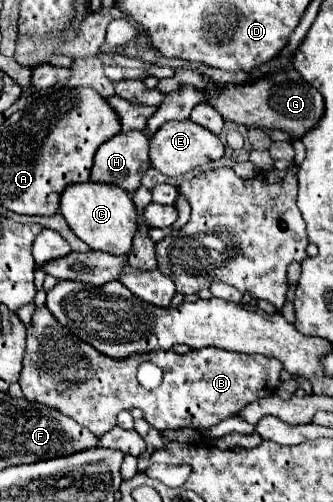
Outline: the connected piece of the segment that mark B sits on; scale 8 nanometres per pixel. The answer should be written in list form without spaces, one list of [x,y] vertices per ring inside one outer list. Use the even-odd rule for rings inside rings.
[[[47,307],[35,309],[31,327],[27,329],[27,351],[23,361],[23,377],[19,379],[21,391],[27,401],[41,403],[47,407],[57,409],[59,413],[75,419],[79,425],[87,427],[95,435],[103,435],[111,431],[117,425],[117,413],[125,411],[129,407],[139,407],[145,411],[147,423],[153,425],[159,431],[171,429],[179,431],[183,427],[191,429],[207,429],[217,425],[229,415],[239,413],[245,405],[273,395],[275,387],[279,385],[279,371],[283,369],[283,363],[275,357],[267,355],[245,355],[245,353],[227,353],[221,349],[201,349],[201,351],[189,351],[187,355],[177,353],[147,353],[143,357],[127,357],[123,361],[111,361],[109,357],[103,357],[99,351],[91,349],[85,341],[79,341],[69,329],[59,325],[55,317],[49,313]],[[141,361],[153,361],[163,371],[163,383],[147,391],[137,383],[137,367]]]

